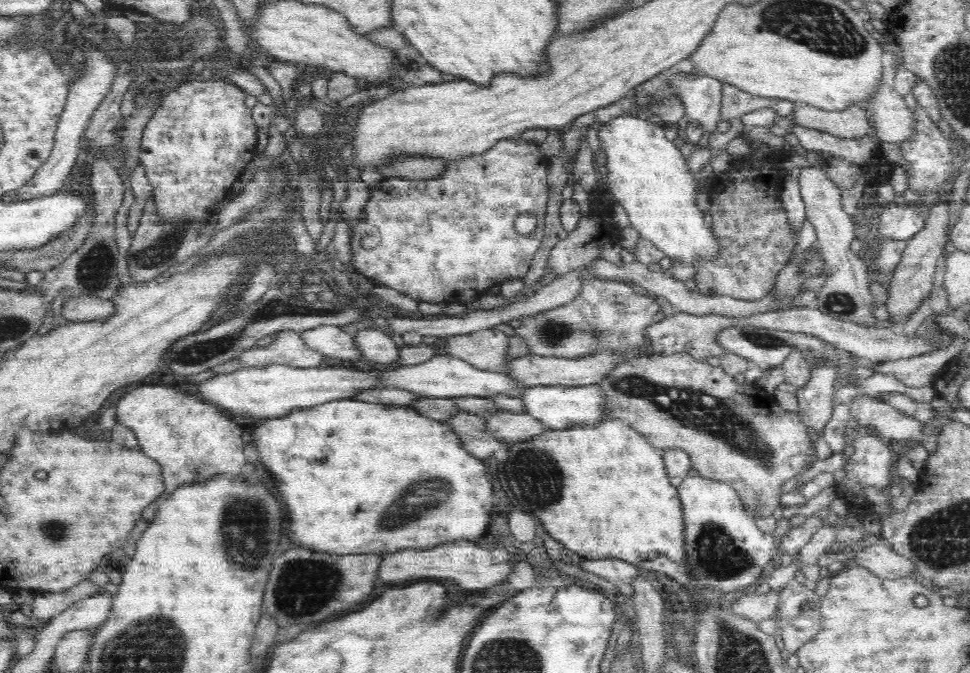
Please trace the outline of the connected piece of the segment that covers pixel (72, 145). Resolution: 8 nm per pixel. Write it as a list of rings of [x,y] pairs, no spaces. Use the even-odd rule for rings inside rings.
[[[88,45],[84,50],[86,58],[82,61],[85,64],[84,72],[86,73],[69,86],[63,113],[55,132],[55,144],[51,155],[28,182],[23,187],[17,188],[7,199],[26,201],[40,198],[40,196],[48,196],[50,193],[65,188],[69,177],[74,174],[74,162],[76,162],[76,156],[82,149],[83,134],[89,126],[91,116],[109,93],[109,88],[116,78],[116,65],[112,59],[107,58],[96,46],[93,48]]]

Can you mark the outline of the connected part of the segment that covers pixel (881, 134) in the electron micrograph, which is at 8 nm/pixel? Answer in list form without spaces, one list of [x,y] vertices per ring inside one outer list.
[[[882,80],[872,100],[868,100],[872,112],[874,135],[879,140],[900,143],[910,140],[916,132],[916,117],[904,103],[902,95],[894,90],[891,80]]]

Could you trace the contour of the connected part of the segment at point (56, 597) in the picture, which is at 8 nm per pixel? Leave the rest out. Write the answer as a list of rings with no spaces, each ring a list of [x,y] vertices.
[[[84,580],[67,591],[37,594],[36,598],[31,602],[31,608],[27,613],[30,616],[34,616],[34,618],[38,618],[38,620],[48,622],[49,619],[58,616],[58,614],[64,612],[66,608],[78,602],[78,600],[103,591],[102,587],[98,587],[89,580]]]

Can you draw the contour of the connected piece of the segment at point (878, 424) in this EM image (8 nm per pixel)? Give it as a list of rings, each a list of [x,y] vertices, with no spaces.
[[[860,394],[848,406],[854,425],[861,424],[887,441],[924,440],[922,422],[902,414],[882,400],[871,400]]]

